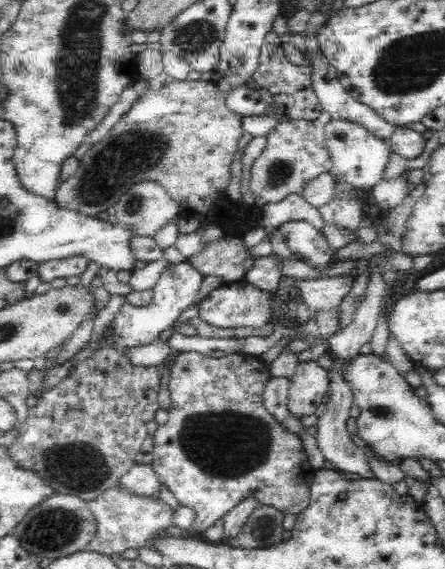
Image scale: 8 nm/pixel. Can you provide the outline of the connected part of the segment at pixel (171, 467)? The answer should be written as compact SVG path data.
M180 352L176 357L169 373L168 390L170 393L171 403L168 412L168 420L165 425L158 426L154 434L155 443L153 451L153 470L159 476L160 484L167 485L169 491L173 493L179 507L189 507L195 511L197 518L194 519L191 525L191 531L204 532L208 527L211 527L219 518L231 512L243 499L246 499L250 494L255 494L255 498L259 500L259 505L273 506L275 510L283 512L283 514L299 514L301 511L308 509L310 503L310 487L314 479L313 467L309 464L307 455L303 450L300 438L293 433L290 433L279 422L269 414L262 402L262 393L268 379L271 378L268 366L268 357L259 357L251 354L231 354L225 357L212 358L204 356L197 352Z

